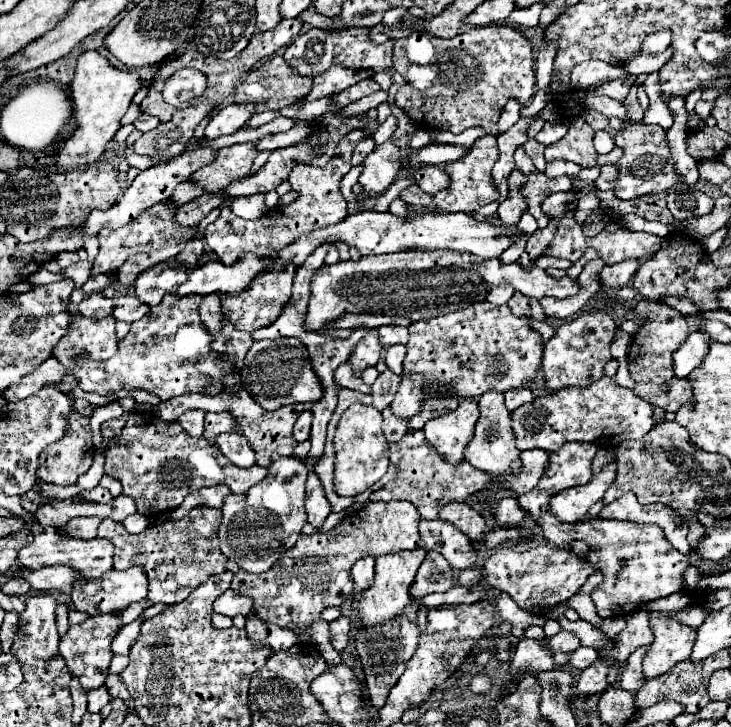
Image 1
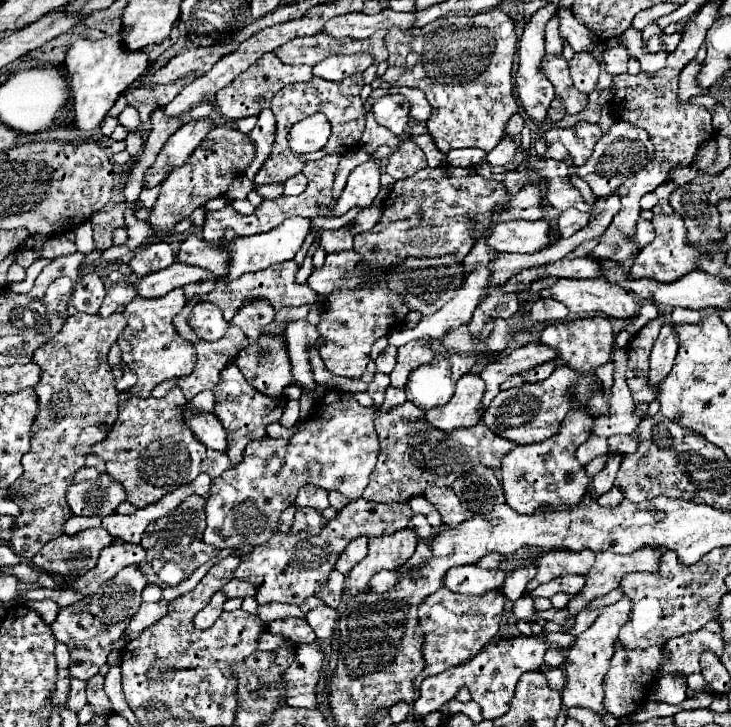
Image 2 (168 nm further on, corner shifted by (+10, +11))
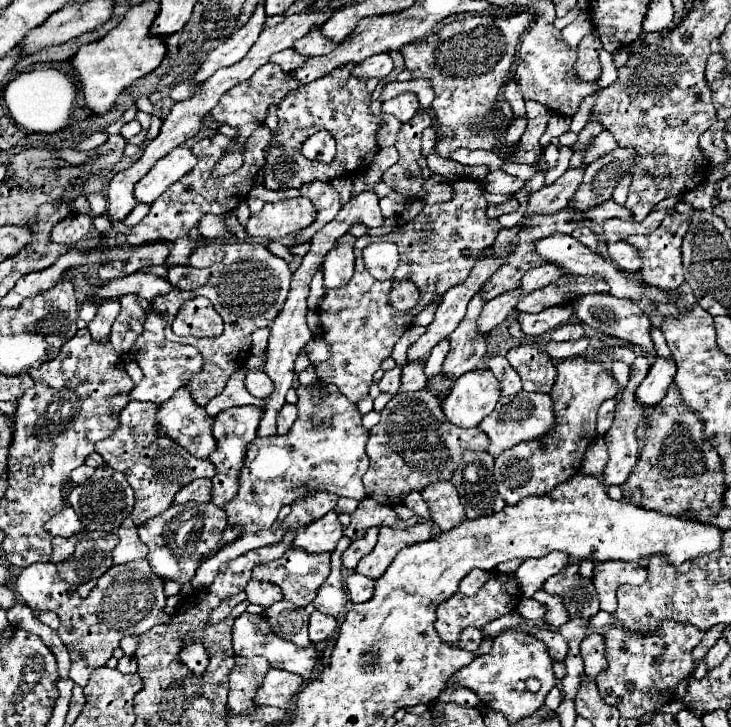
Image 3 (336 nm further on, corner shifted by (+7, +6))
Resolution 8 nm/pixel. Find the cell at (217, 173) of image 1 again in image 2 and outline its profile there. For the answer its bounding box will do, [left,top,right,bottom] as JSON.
[148,126,256,234]

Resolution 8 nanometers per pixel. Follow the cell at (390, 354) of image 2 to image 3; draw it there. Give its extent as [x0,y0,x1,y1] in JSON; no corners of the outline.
[379,365,401,395]

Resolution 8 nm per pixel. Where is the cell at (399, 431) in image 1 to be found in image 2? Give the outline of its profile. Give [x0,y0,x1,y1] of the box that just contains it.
[382,386,406,412]

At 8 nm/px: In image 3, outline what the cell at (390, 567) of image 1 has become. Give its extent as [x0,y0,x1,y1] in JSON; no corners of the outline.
[355,521,433,579]

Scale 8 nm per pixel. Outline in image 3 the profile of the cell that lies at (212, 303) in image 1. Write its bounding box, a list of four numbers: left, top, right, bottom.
[169,265,209,291]

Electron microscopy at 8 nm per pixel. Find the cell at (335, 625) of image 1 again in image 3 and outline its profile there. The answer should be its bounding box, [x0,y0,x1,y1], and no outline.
[309,611,337,643]

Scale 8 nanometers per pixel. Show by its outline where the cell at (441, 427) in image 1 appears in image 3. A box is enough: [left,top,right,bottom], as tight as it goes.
[441,369,499,429]

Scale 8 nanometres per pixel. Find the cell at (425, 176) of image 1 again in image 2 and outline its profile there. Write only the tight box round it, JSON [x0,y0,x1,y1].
[386,134,426,180]

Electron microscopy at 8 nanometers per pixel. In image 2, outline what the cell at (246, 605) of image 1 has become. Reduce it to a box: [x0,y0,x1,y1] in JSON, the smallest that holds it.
[224,580,258,598]

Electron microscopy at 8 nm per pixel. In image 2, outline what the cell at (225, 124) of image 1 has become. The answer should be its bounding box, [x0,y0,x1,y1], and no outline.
[144,120,214,188]

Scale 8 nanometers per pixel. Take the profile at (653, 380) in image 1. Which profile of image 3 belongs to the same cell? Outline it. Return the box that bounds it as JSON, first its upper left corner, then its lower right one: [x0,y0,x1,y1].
[603,355,651,487]

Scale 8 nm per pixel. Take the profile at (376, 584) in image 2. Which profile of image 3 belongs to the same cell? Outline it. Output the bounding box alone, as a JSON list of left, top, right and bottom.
[347,573,375,603]

